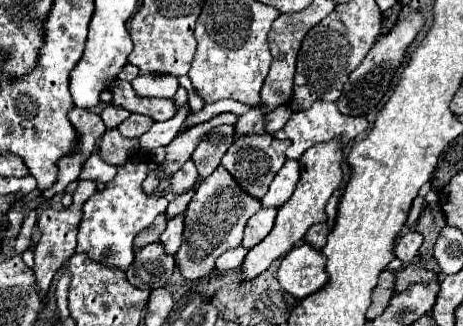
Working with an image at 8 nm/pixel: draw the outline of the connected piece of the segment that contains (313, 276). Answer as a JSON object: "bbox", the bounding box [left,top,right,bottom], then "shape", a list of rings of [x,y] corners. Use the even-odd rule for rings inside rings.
{"bbox":[278,244,328,298],"shape":[[[302,244],[290,250],[282,258],[278,270],[280,286],[296,298],[306,298],[314,294],[326,284],[326,278],[328,276],[324,270],[324,256],[310,244]]]}

